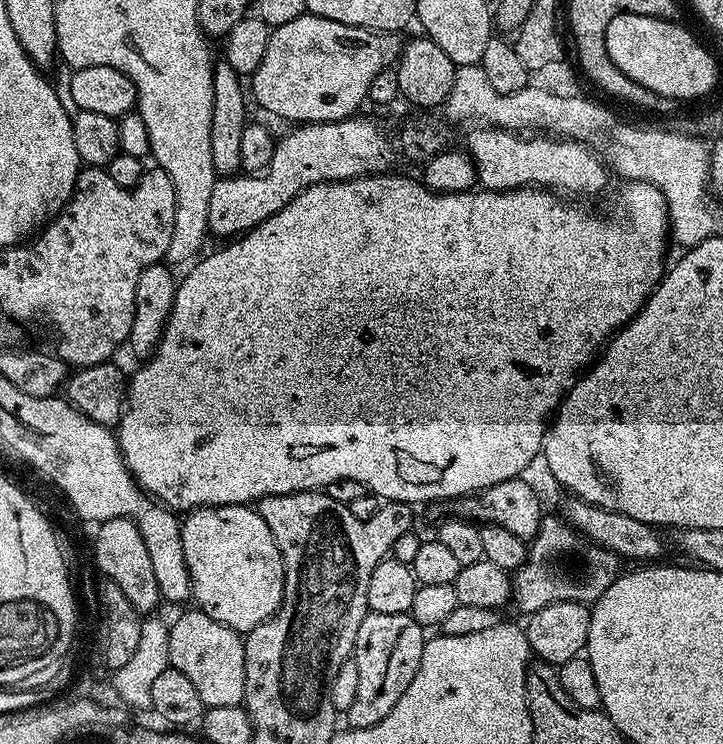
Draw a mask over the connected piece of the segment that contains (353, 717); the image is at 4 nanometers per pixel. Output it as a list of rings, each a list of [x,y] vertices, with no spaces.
[[[369,612],[358,626],[354,659],[358,666],[358,694],[349,706],[346,719],[348,728],[374,726],[394,710],[398,698],[406,694],[406,686],[414,682],[414,674],[422,662],[422,650],[426,639],[425,629],[412,615],[378,614]]]

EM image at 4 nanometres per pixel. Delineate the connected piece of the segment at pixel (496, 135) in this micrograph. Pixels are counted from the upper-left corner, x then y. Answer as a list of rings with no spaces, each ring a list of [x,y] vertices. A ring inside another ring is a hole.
[[[477,127],[468,136],[466,151],[476,163],[476,179],[489,192],[509,192],[512,188],[535,186],[547,188],[557,194],[569,192],[572,196],[596,196],[608,184],[609,169],[603,160],[588,147],[577,140],[562,140],[547,134],[524,135],[503,132],[500,128]]]

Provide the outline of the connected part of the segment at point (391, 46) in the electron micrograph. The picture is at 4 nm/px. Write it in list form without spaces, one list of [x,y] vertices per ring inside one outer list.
[[[305,14],[294,18],[294,22],[286,22],[286,26],[278,26],[269,31],[268,45],[266,46],[266,54],[262,58],[262,66],[258,66],[258,70],[253,72],[250,77],[251,99],[255,101],[255,103],[257,100],[270,115],[277,116],[280,120],[296,120],[292,122],[295,122],[297,125],[329,124],[332,120],[347,120],[359,109],[356,107],[358,107],[360,103],[365,103],[365,101],[368,100],[370,82],[374,82],[374,77],[378,74],[382,74],[382,70],[393,67],[396,61],[399,60],[400,49],[402,47],[402,40],[400,39],[401,37],[395,32],[371,32],[368,28],[350,26],[342,22],[334,22],[330,18],[322,18],[321,16],[313,16],[311,14]]]

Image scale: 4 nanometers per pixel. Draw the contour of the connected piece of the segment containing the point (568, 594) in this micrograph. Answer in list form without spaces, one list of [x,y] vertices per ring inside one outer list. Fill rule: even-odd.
[[[559,515],[543,517],[538,534],[528,544],[528,557],[511,577],[511,603],[523,614],[542,610],[554,602],[578,602],[589,606],[606,594],[608,587],[621,575],[621,557],[580,535]]]

